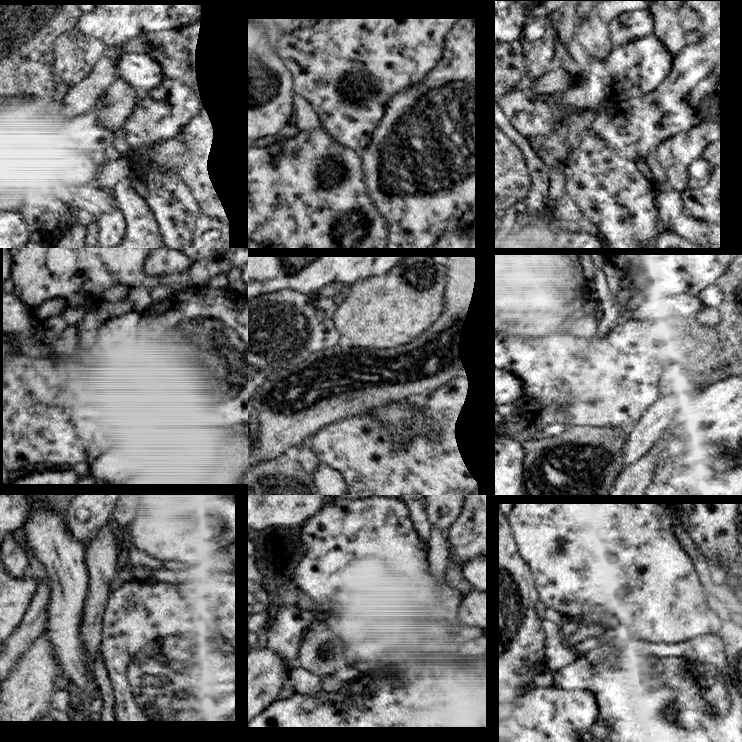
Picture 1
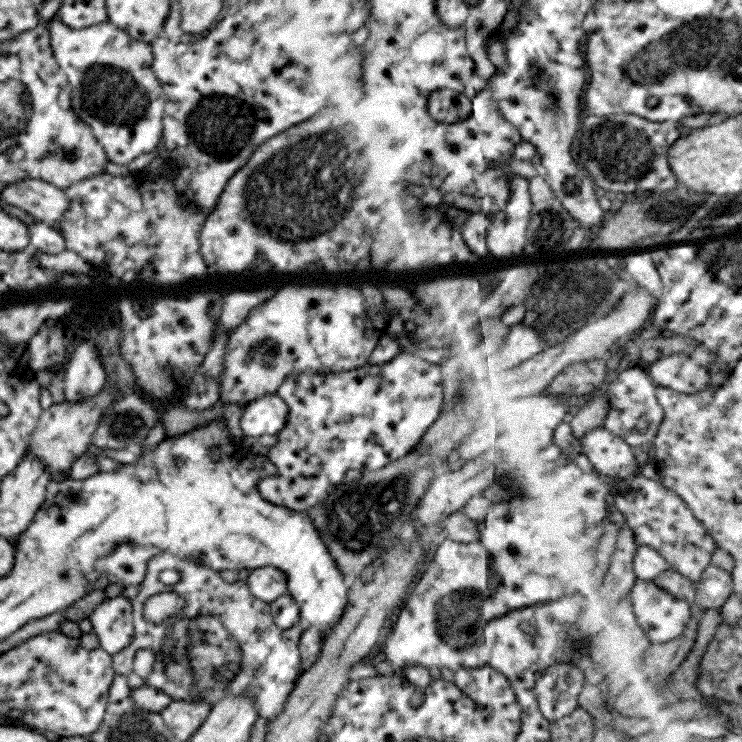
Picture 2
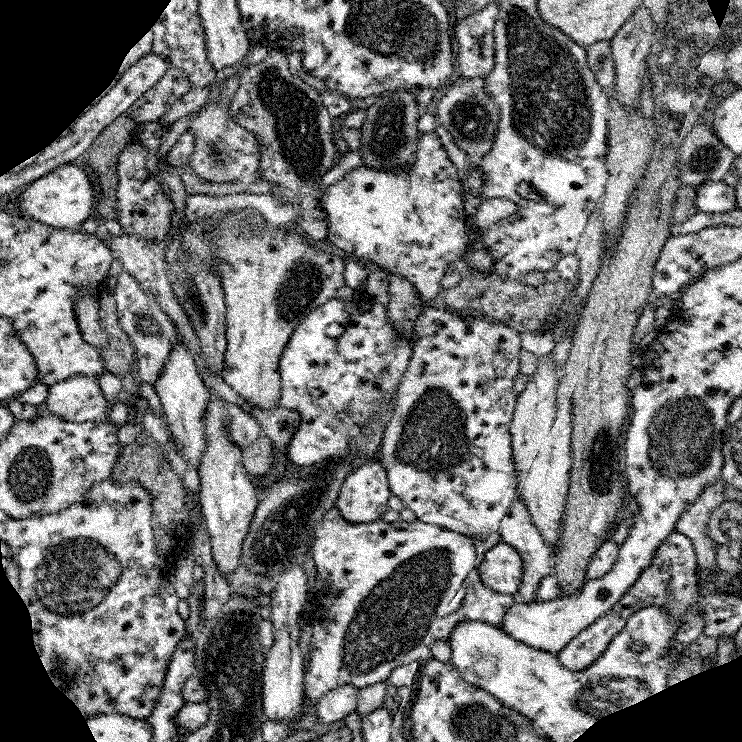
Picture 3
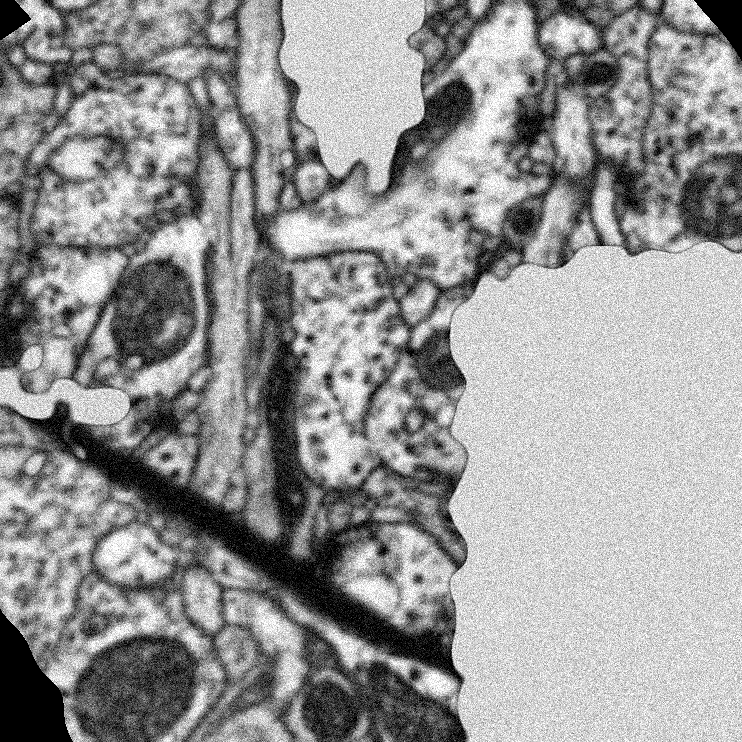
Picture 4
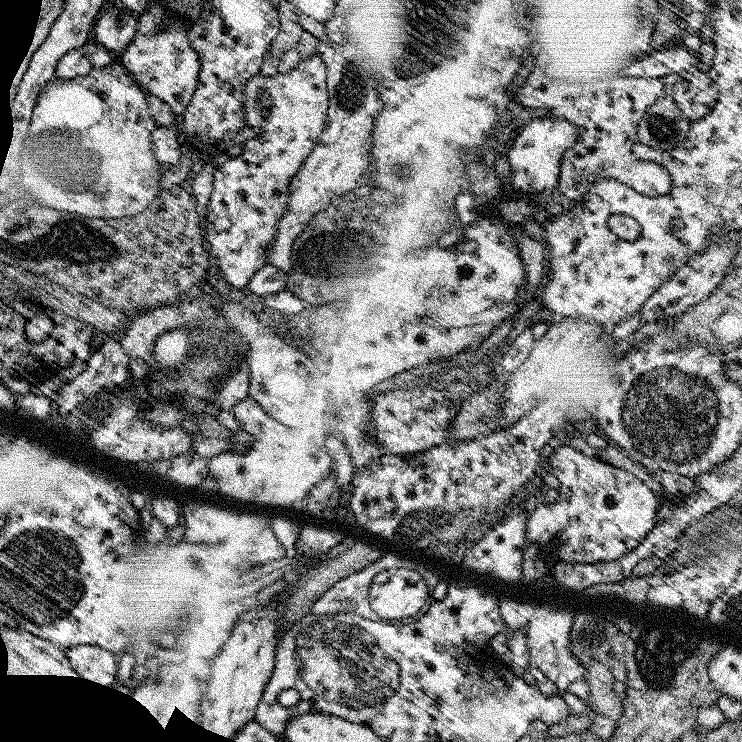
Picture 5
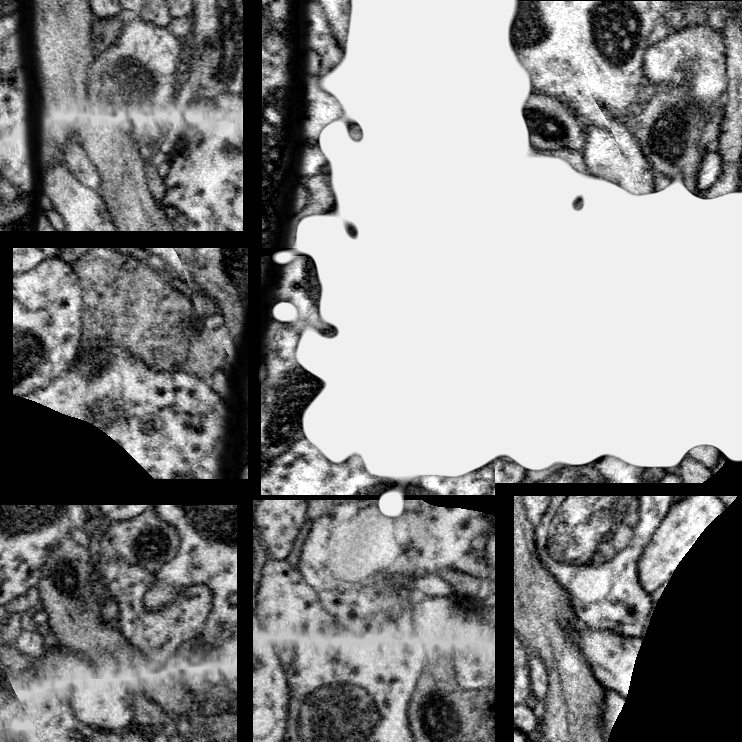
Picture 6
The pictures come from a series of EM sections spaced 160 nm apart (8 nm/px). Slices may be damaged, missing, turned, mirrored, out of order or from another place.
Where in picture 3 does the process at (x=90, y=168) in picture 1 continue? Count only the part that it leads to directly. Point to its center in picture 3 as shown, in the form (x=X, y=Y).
(x=685, y=259)

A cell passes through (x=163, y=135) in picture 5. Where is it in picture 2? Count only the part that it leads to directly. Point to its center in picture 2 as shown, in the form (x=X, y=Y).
(x=43, y=201)

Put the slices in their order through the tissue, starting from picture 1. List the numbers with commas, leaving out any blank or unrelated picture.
1, 2, 4, 3, 6, 5

